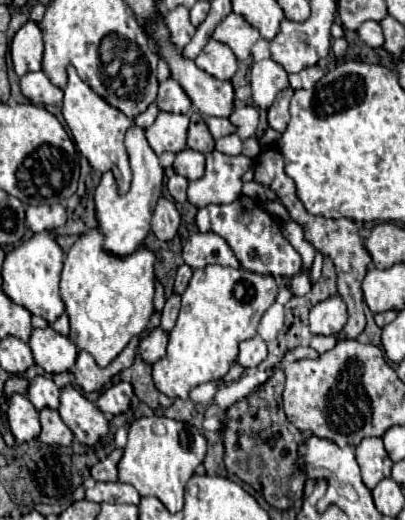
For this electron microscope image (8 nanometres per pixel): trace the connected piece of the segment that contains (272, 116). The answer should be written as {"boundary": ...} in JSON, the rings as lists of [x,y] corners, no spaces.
{"boundary":[[[284,88],[284,90],[276,96],[274,104],[268,108],[268,124],[270,124],[272,128],[276,128],[278,132],[284,132],[284,130],[286,130],[286,124],[288,124],[288,120],[290,120],[288,104],[290,104],[292,94],[294,94],[292,88]]]}

